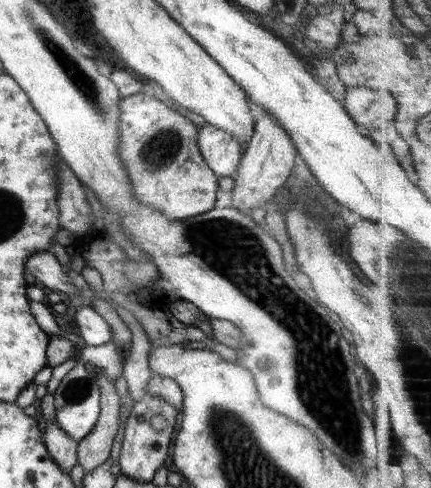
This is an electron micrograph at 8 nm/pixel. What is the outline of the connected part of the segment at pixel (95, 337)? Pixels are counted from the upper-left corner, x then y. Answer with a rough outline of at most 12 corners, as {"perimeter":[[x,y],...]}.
{"perimeter":[[91,305],[74,318],[87,346],[111,341],[109,326]]}

